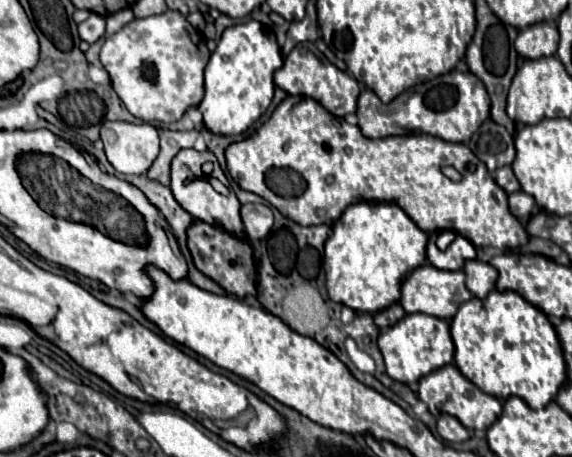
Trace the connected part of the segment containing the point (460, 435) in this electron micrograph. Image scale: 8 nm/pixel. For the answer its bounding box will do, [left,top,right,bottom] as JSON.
[437,415,469,441]

